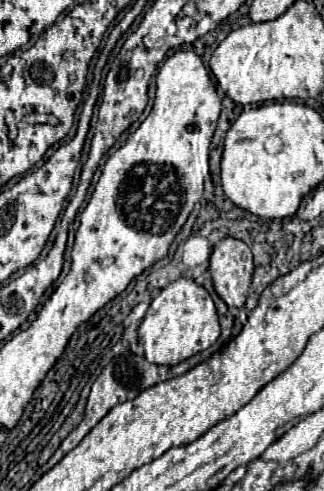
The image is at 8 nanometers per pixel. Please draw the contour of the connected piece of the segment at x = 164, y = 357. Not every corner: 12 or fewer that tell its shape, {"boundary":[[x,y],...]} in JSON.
{"boundary":[[176,279],[150,303],[138,341],[156,365],[220,337],[210,293]]}

